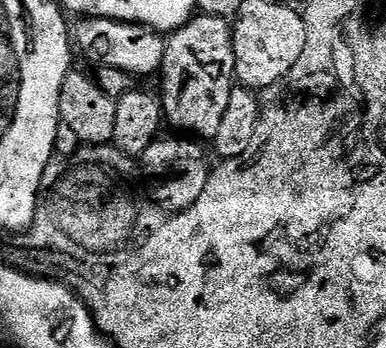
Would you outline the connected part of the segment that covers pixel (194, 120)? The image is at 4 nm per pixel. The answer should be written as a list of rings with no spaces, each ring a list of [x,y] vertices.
[[[193,16],[187,25],[175,30],[167,38],[163,73],[164,82],[161,83],[159,92],[162,94],[167,124],[176,128],[173,130],[200,139],[215,139],[222,123],[222,115],[226,115],[226,106],[230,104],[236,75],[232,25],[220,17]]]

